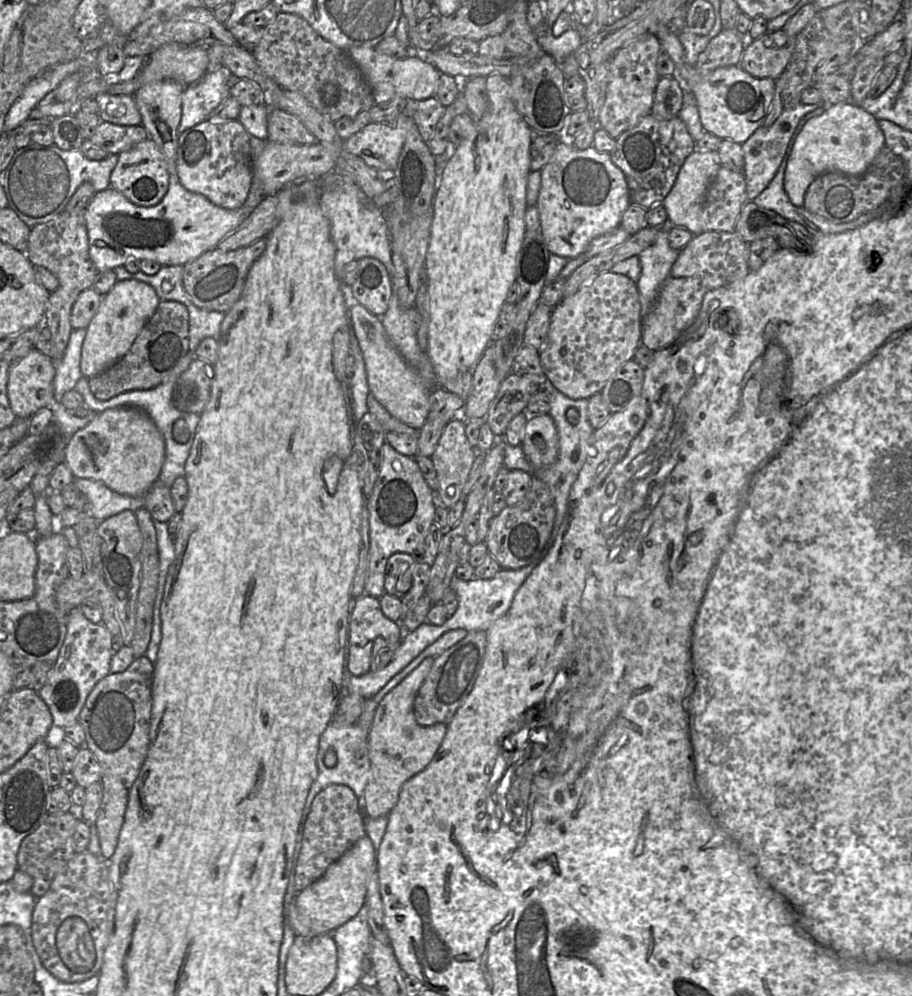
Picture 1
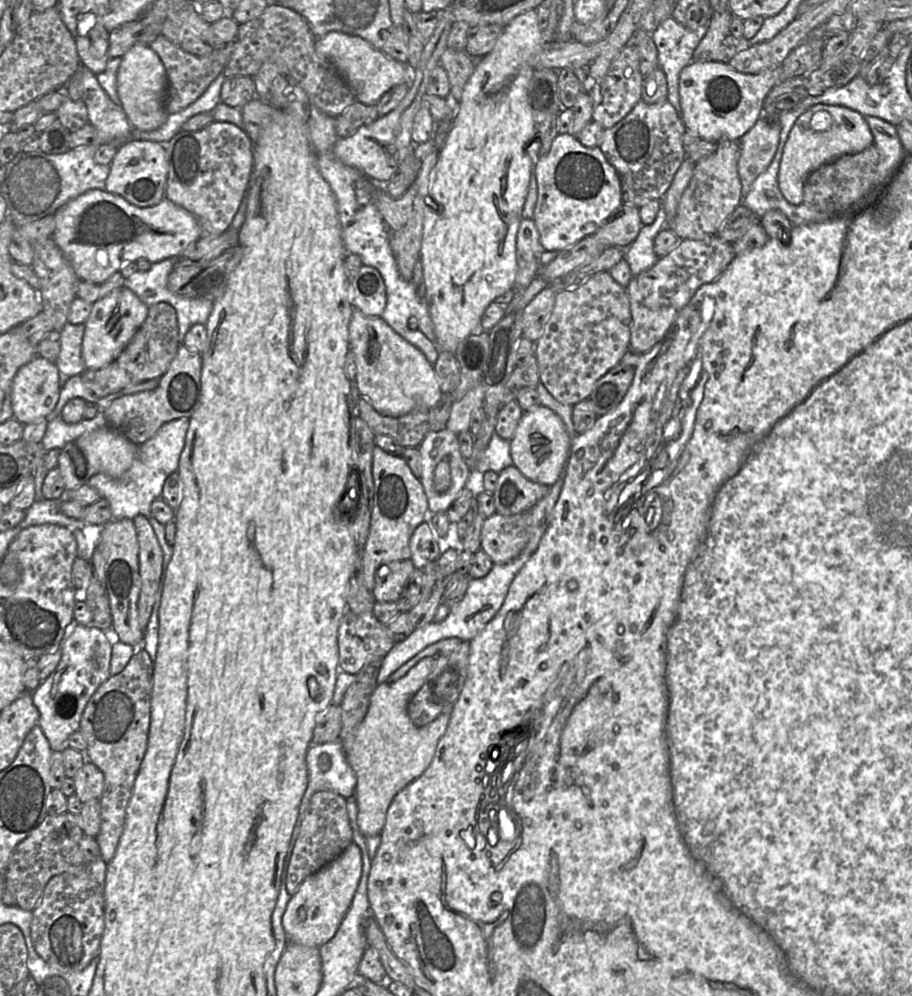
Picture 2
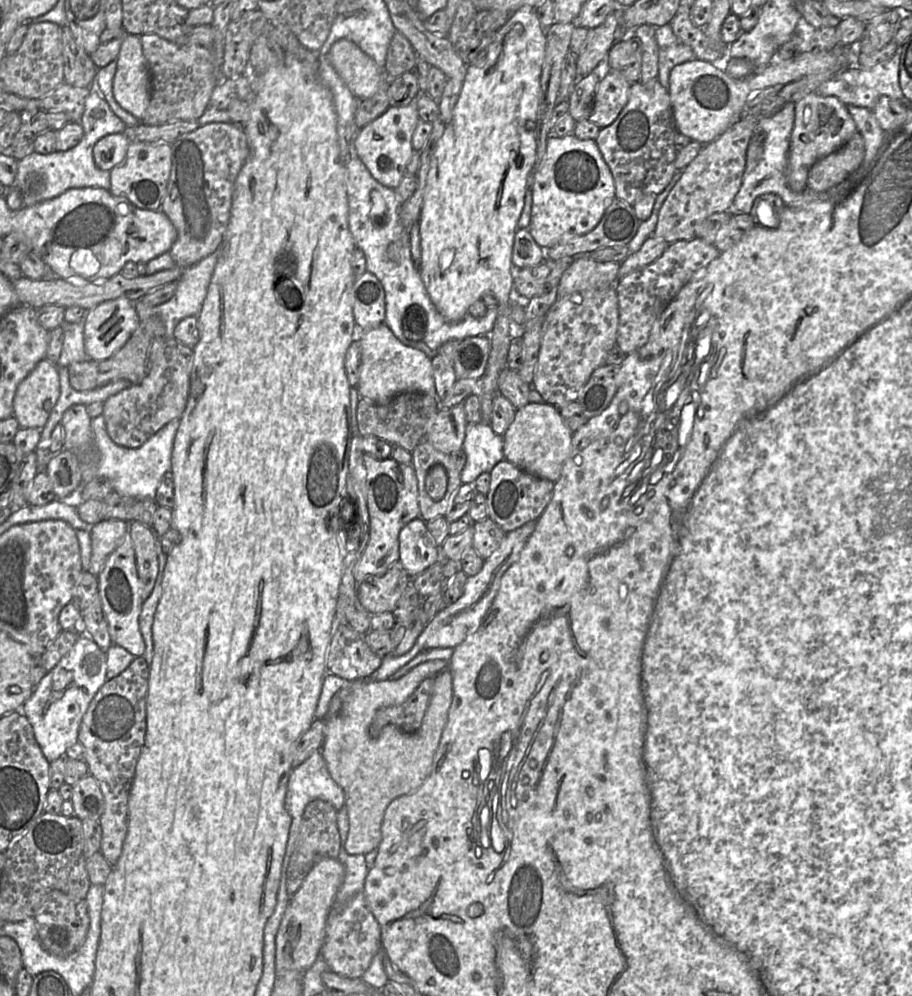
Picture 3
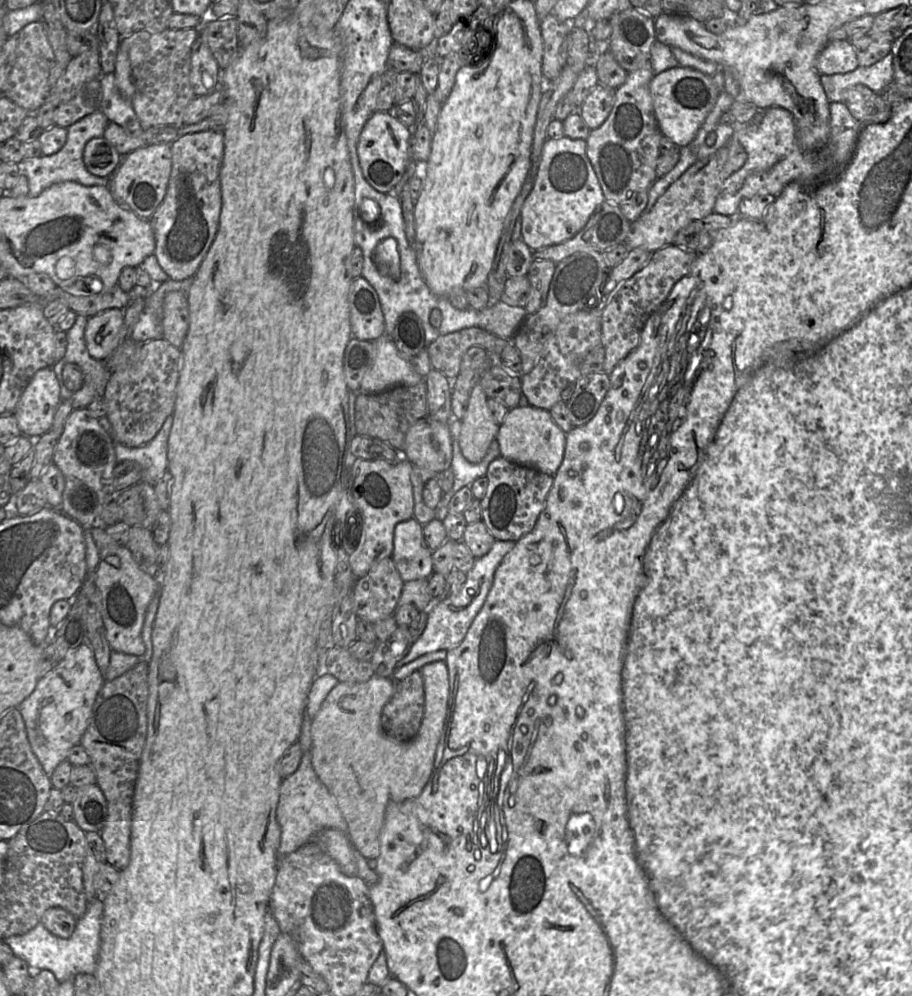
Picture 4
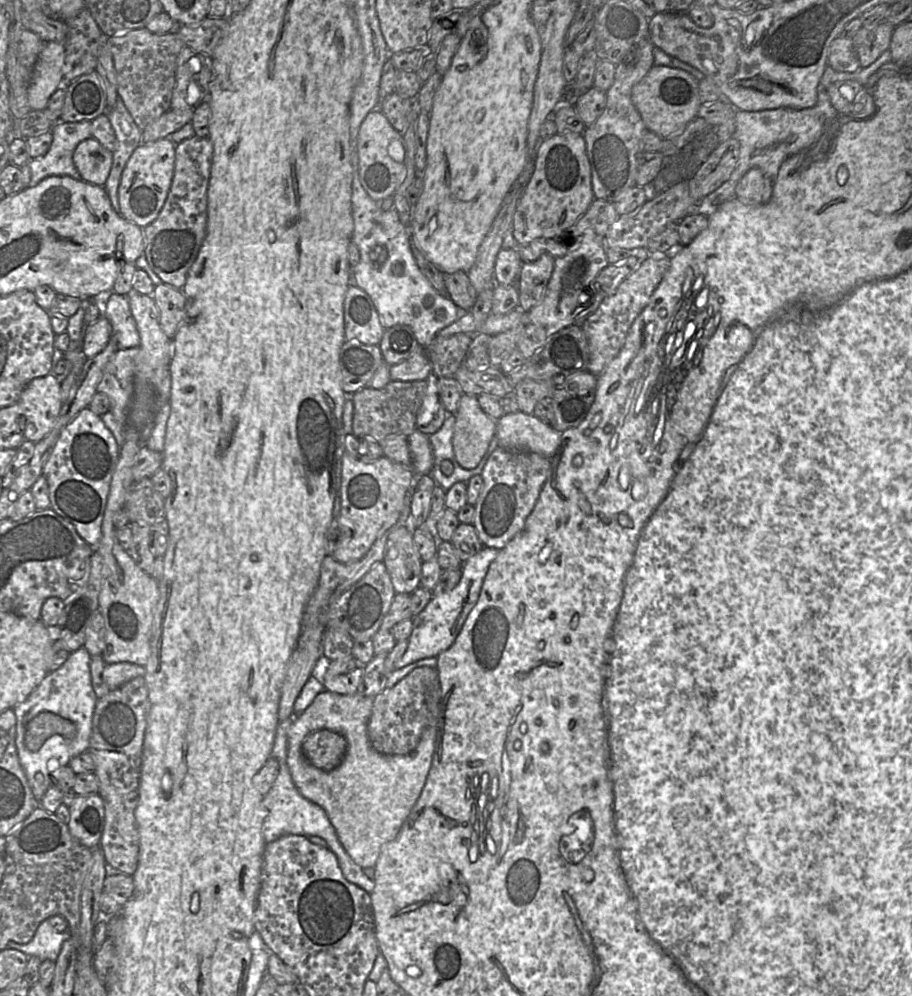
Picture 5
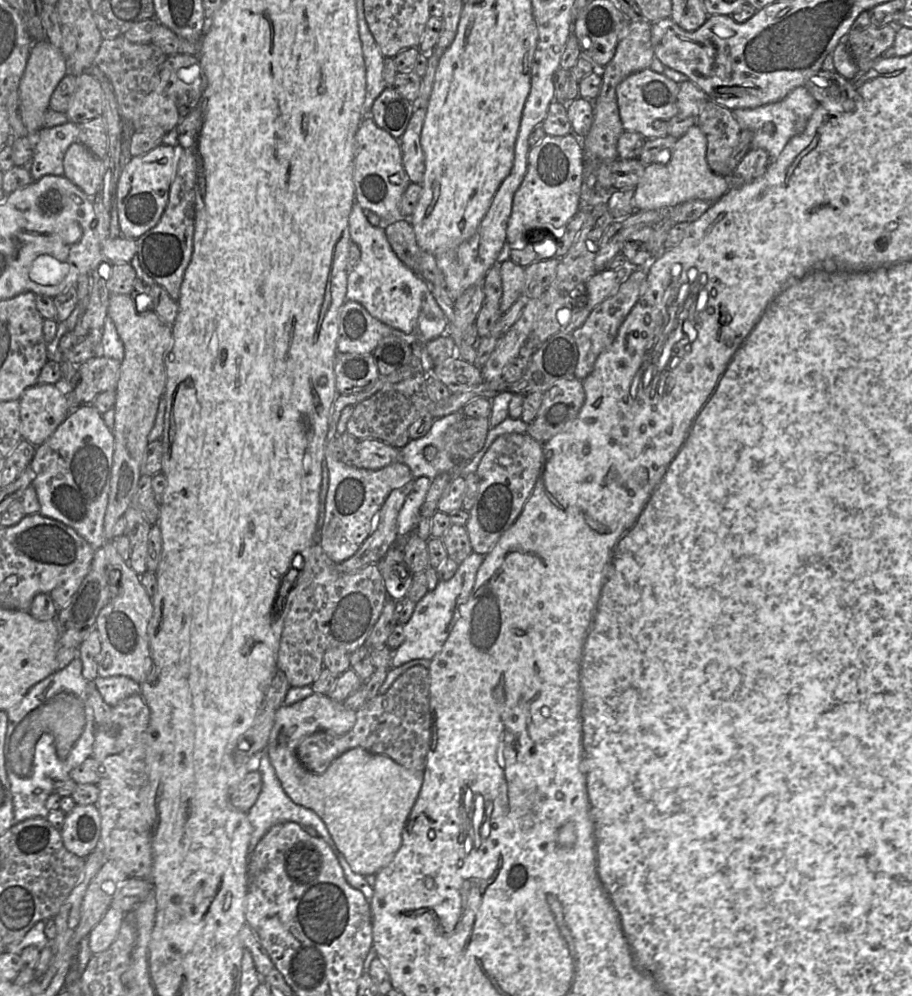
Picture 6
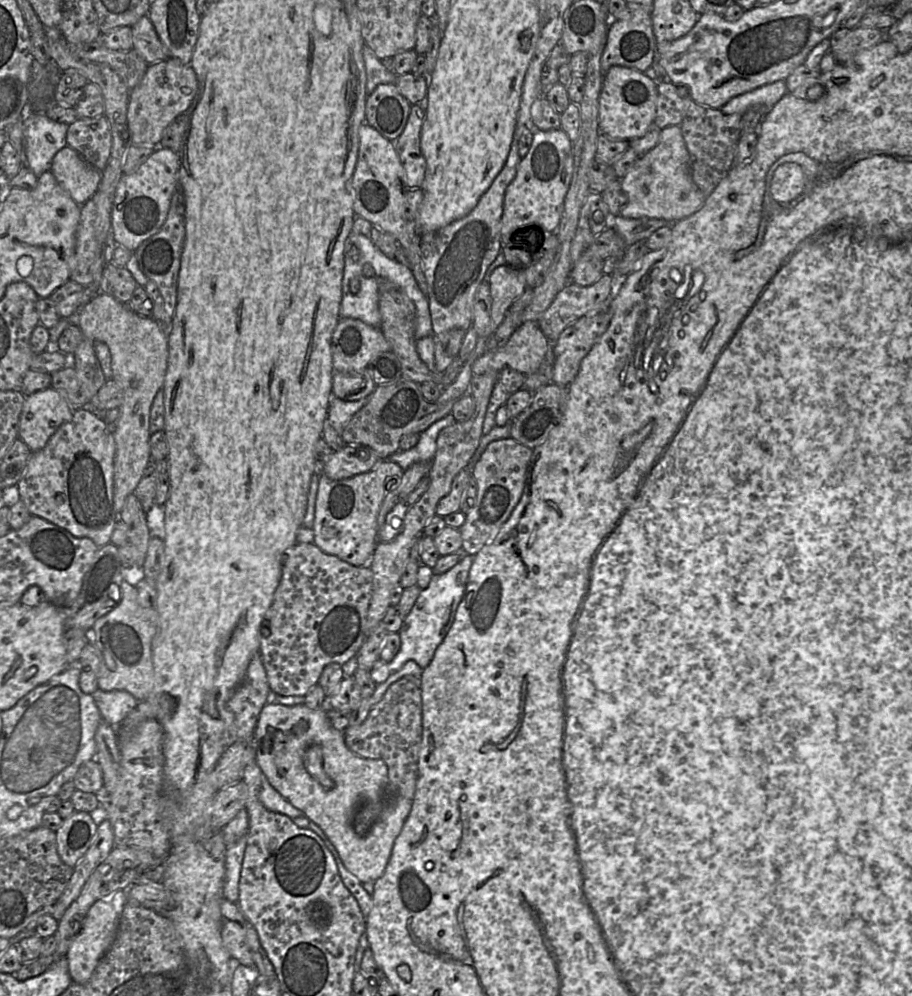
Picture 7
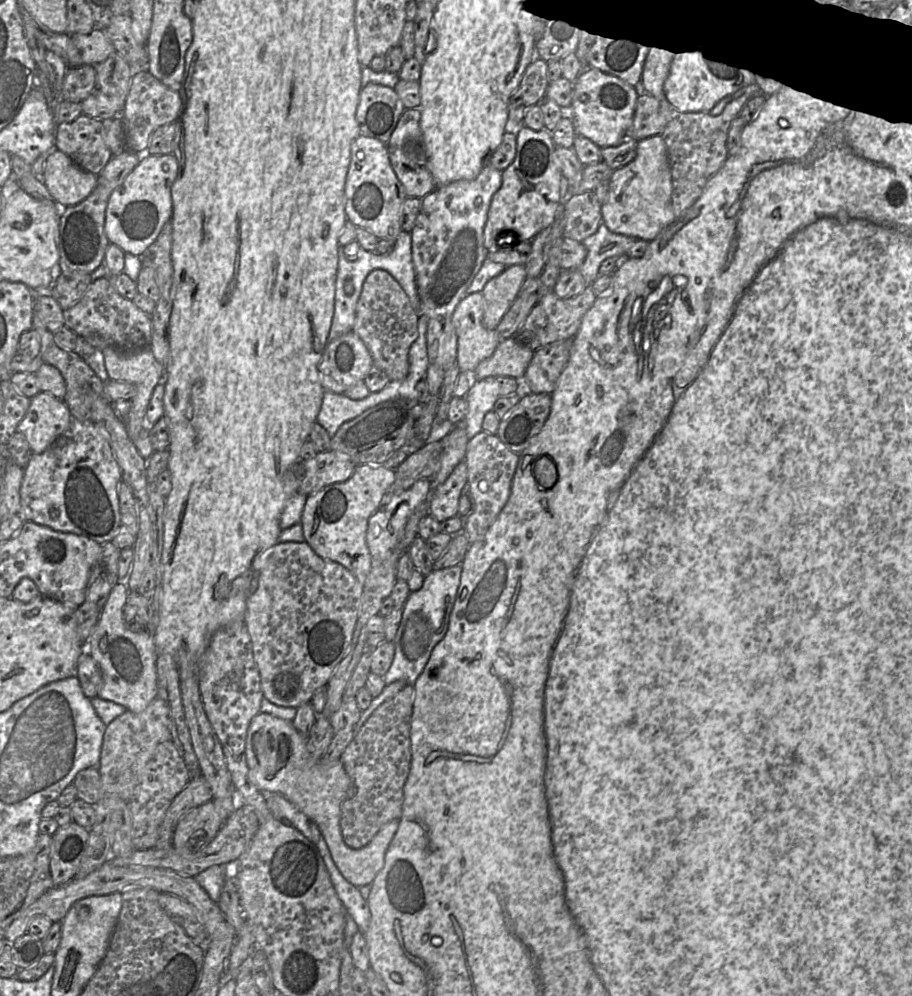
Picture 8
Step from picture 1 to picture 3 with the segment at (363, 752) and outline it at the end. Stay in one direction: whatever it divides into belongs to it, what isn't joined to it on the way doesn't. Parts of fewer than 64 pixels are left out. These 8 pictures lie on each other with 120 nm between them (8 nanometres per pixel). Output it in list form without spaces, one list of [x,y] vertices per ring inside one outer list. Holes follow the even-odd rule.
[[[321,749],[315,751],[301,765],[294,768],[288,781],[285,808],[291,816],[291,826],[281,873],[287,873],[290,858],[293,854],[295,843],[300,832],[303,813],[308,803],[315,799],[322,799],[329,802],[337,811],[345,807],[345,794],[330,776]]]

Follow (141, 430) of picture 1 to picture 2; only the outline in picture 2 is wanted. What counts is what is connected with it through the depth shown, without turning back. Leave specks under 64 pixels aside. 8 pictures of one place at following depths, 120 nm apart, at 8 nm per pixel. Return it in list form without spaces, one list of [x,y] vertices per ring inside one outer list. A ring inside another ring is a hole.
[[[108,426],[85,433],[76,440],[67,443],[61,449],[57,464],[65,484],[65,490],[69,491],[81,487],[98,473],[122,479],[135,460],[137,449],[138,445]]]

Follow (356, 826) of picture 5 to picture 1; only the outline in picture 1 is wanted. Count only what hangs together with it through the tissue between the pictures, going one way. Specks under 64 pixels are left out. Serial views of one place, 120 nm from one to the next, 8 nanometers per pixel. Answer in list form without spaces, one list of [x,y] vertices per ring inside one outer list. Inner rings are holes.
[[[427,657],[405,679],[379,702],[369,729],[370,779],[365,787],[363,809],[366,818],[388,816],[395,807],[402,786],[423,771],[438,751],[447,724],[421,726],[414,716],[414,701],[433,665],[435,657]]]

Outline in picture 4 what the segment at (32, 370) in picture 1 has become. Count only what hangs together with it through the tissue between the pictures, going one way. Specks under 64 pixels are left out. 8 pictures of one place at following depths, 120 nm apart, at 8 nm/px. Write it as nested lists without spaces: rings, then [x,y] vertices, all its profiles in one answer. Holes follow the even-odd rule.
[[[52,367],[38,370],[24,388],[14,410],[22,435],[36,439],[47,433],[61,401],[59,382]]]

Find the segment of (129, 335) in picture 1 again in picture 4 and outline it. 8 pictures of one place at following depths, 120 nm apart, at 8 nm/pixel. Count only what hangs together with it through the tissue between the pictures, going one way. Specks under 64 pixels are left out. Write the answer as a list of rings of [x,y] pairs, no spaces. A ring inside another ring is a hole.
[[[123,309],[105,310],[88,319],[85,342],[89,354],[105,361],[119,347],[119,331],[124,323]]]

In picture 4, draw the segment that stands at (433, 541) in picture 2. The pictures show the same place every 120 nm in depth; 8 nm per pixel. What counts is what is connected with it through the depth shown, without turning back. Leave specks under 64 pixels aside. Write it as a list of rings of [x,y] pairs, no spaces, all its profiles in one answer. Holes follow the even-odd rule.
[[[413,517],[400,522],[394,530],[391,559],[404,582],[428,579],[432,574],[432,551],[428,548],[423,525]]]

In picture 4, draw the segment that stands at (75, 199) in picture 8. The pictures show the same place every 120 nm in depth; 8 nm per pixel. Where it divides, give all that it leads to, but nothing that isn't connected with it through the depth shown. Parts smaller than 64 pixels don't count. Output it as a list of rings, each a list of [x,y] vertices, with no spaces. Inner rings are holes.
[[[103,137],[87,142],[83,151],[86,169],[94,176],[110,177],[118,168],[122,156]]]

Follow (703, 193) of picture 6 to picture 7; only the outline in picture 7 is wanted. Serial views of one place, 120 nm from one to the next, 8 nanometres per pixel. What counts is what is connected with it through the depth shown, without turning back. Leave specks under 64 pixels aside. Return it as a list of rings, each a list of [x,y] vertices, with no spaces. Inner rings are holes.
[[[679,125],[661,129],[657,145],[640,155],[621,179],[621,190],[627,196],[627,203],[620,210],[620,216],[624,218],[657,218],[678,222],[701,208],[707,197],[691,179],[690,155]]]

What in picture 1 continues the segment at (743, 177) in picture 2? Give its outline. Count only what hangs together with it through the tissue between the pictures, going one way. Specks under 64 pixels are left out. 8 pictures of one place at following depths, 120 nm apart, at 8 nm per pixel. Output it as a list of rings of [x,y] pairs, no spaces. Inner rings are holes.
[[[799,103],[792,108],[784,109],[771,126],[760,126],[745,142],[741,144],[744,154],[744,168],[742,174],[746,181],[748,200],[753,200],[768,186],[782,162],[790,138],[799,121],[806,114],[817,108],[818,105],[816,104]]]

